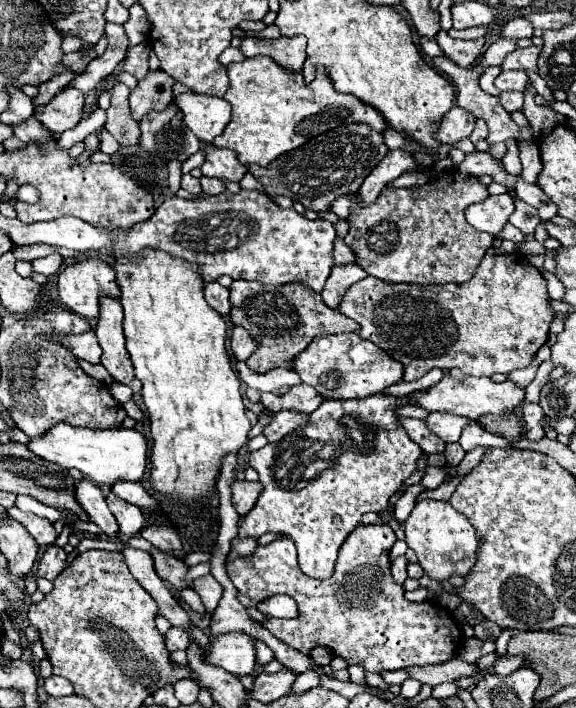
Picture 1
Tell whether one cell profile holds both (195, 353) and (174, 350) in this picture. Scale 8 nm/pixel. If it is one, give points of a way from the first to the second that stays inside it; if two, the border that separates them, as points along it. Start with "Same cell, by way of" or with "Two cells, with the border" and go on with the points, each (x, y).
Same cell, by way of (184, 350)

